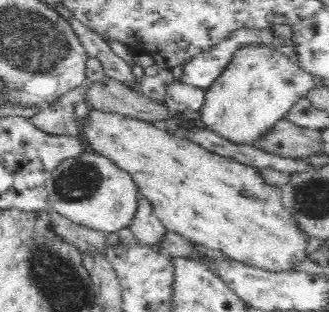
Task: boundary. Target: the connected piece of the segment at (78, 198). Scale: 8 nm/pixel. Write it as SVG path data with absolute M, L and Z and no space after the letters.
M83 151L77 158L64 160L50 174L46 188L49 207L72 222L103 234L130 229L137 214L139 189L136 182L113 162L97 154Z

